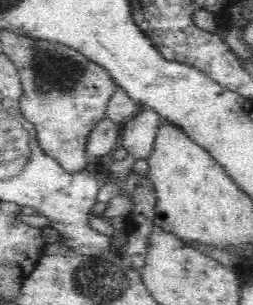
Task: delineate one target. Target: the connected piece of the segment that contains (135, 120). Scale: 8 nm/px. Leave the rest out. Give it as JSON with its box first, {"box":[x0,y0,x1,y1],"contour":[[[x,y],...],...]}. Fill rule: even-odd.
{"box":[119,108,163,160],"contour":[[[141,108],[122,125],[119,145],[136,160],[148,160],[163,122],[153,110]]]}

